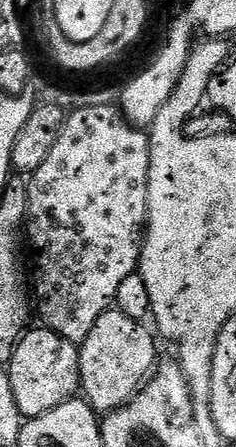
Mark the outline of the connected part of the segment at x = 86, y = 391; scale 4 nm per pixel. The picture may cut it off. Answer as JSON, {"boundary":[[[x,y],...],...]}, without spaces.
{"boundary":[[[117,310],[106,311],[97,317],[97,325],[89,332],[89,337],[79,347],[79,381],[82,398],[86,399],[96,413],[110,413],[119,407],[124,407],[134,395],[139,394],[143,384],[151,378],[156,366],[155,339],[156,336],[143,328],[138,319],[125,317],[125,313]]]}

